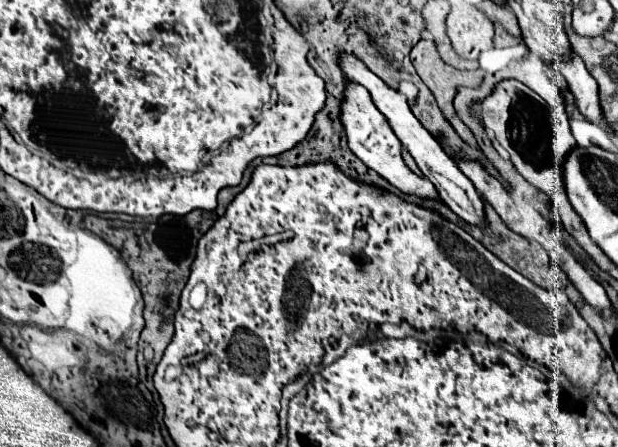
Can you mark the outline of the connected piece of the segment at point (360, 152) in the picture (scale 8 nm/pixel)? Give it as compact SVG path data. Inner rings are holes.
M345 79L345 91L343 91L343 101L341 101L339 121L345 129L349 149L359 159L363 159L367 167L371 167L381 177L385 177L401 193L413 193L419 197L433 197L433 199L437 197L433 183L425 177L415 175L405 165L405 161L401 157L403 145L399 145L399 137L395 137L395 133L391 133L391 125L387 125L387 117L383 117L383 113L379 113L379 109L375 109L375 103L371 101L371 93L367 93L367 89L363 89L361 85L355 85L353 81L347 81L347 79Z

